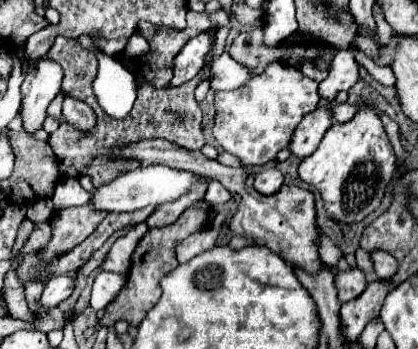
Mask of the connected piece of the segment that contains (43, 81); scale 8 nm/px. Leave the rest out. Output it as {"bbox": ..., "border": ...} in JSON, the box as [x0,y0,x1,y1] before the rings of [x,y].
{"bbox":[22,60,62,134],"border":[[[30,60],[30,68],[22,82],[22,128],[34,134],[42,128],[48,112],[48,104],[60,92],[62,70],[52,60]]]}

